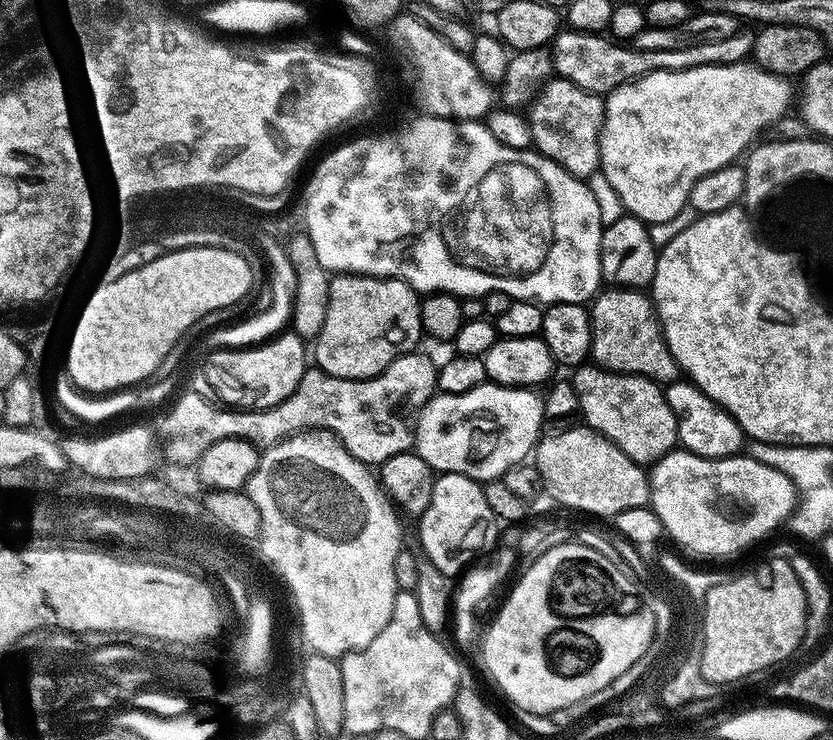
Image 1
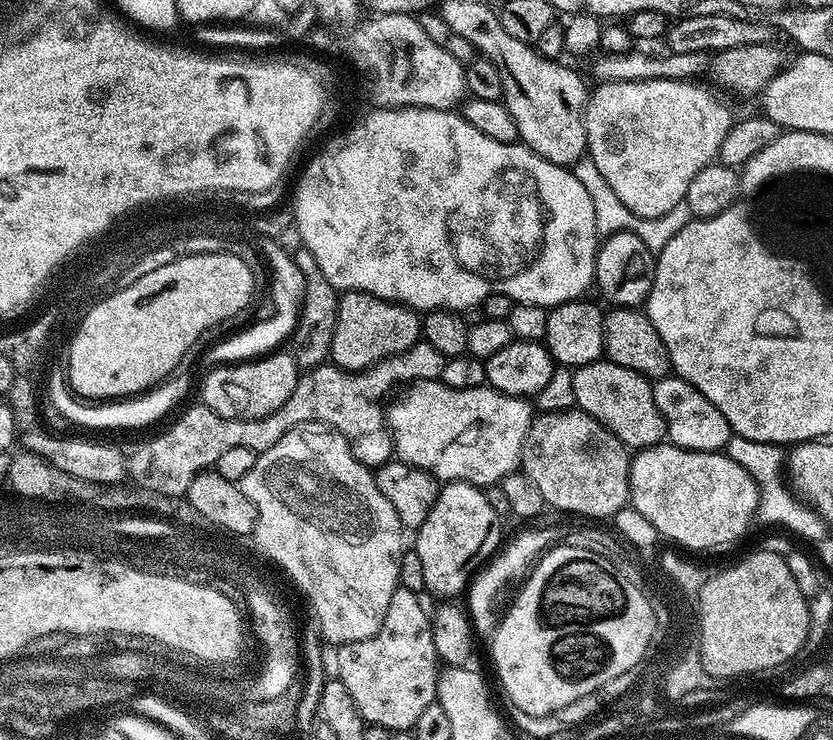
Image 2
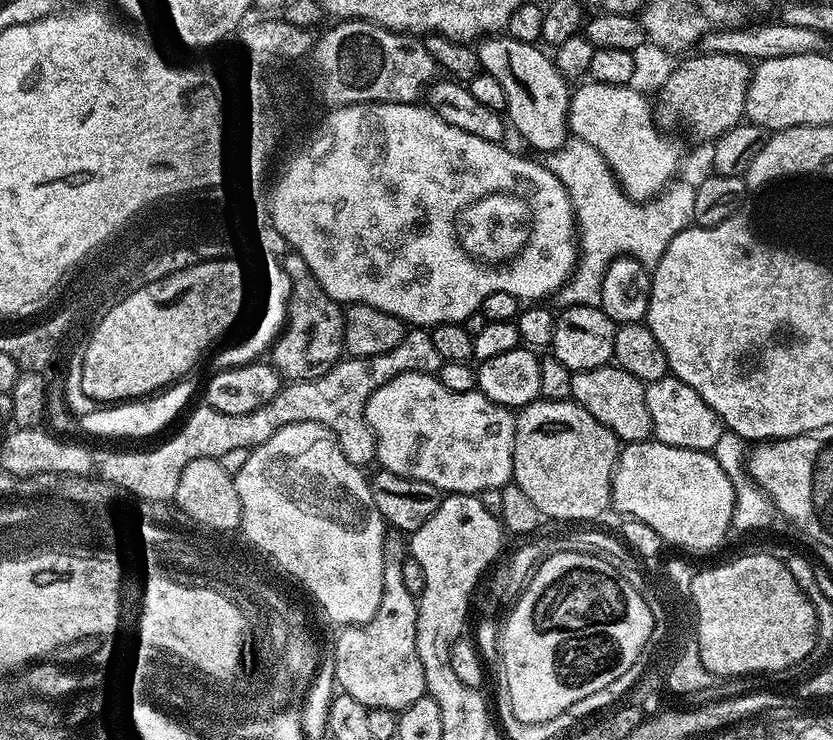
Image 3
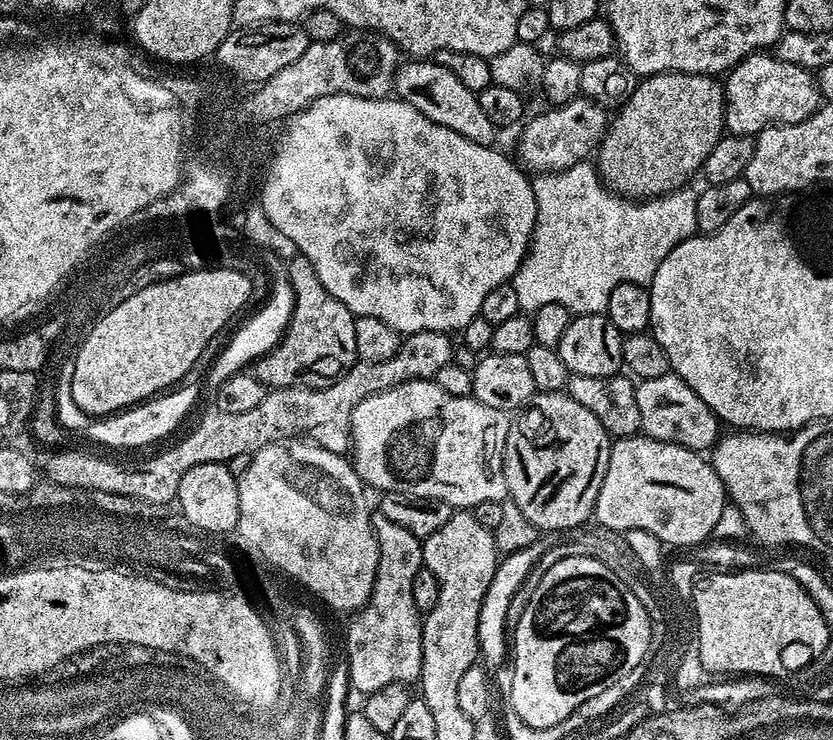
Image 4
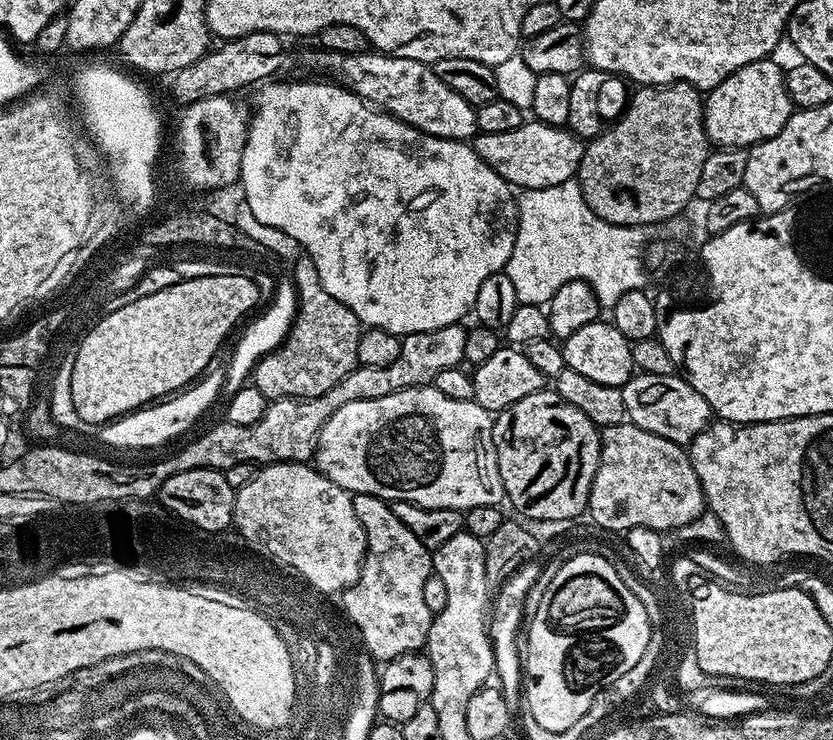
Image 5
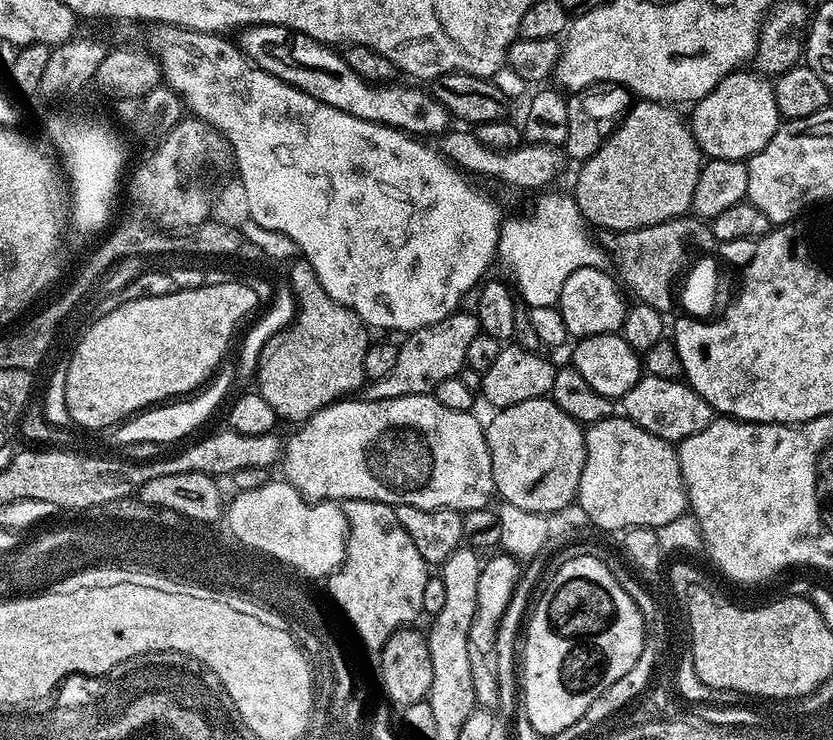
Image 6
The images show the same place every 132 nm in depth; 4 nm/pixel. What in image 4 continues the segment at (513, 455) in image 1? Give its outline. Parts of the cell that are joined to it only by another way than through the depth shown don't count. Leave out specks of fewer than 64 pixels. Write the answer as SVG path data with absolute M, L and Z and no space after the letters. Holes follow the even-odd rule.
M411 380L405 384L394 386L385 392L376 392L372 396L367 396L362 402L358 402L358 406L352 411L350 417L350 427L352 429L350 463L365 485L369 489L377 488L377 493L397 492L407 496L430 498L438 502L446 502L454 510L470 510L474 506L478 506L478 502L502 501L508 496L508 487L504 477L504 447L506 446L509 419L509 413L498 410L494 406L486 406L472 396L454 398L454 394L446 394L446 390L442 390L433 381Z

